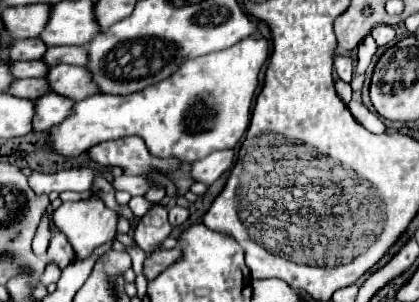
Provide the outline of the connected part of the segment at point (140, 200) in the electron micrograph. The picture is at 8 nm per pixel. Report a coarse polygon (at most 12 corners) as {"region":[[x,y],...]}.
{"region":[[131,197],[129,209],[143,217],[151,203],[145,197]]}

